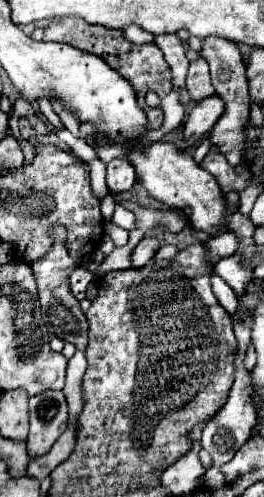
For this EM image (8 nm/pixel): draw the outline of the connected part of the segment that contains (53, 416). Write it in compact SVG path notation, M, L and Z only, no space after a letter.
M44 390L44 394L36 394L30 398L30 434L28 434L28 454L42 456L46 454L58 436L64 432L68 420L68 406L62 390Z

